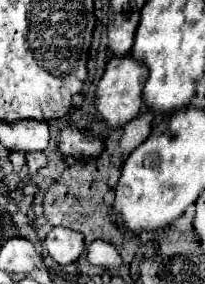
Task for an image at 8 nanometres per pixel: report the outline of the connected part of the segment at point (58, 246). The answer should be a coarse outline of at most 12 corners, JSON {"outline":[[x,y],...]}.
{"outline":[[53,228],[43,244],[61,266],[85,248],[83,234]]}

